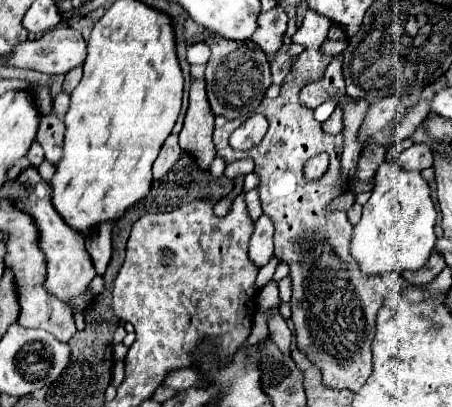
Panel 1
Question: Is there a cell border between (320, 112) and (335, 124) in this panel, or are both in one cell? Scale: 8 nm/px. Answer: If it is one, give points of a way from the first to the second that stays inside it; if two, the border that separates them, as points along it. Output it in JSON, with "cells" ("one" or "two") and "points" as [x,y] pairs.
{"cells":"two","points":[[322,125],[332,116],[336,106],[339,104]]}

